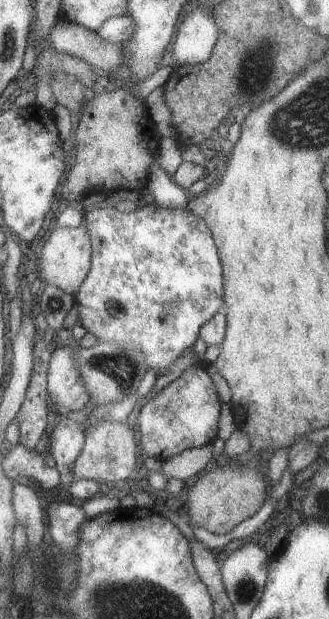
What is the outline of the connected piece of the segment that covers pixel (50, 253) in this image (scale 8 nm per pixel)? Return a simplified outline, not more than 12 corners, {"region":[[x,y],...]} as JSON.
{"region":[[85,225],[57,227],[38,278],[73,295],[90,268]]}

